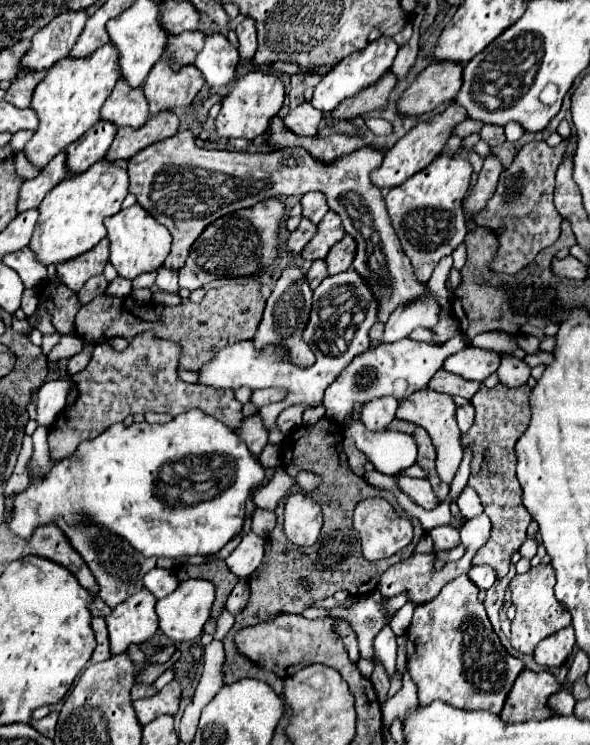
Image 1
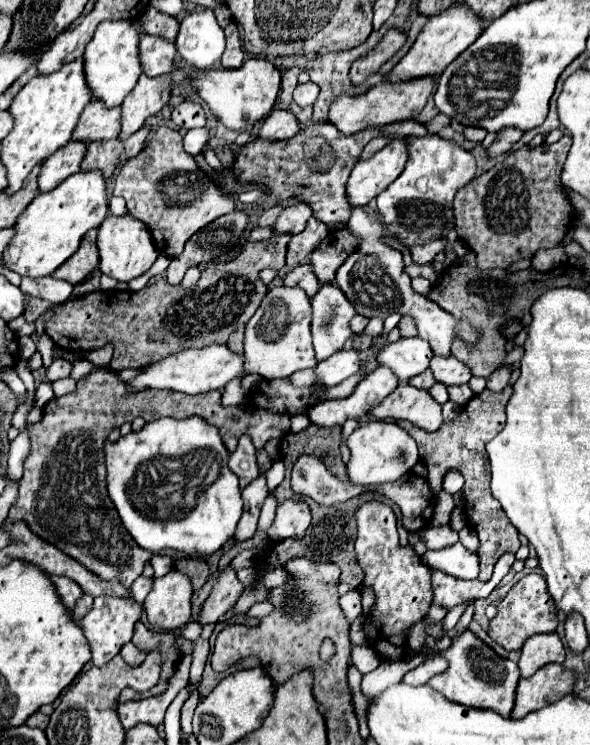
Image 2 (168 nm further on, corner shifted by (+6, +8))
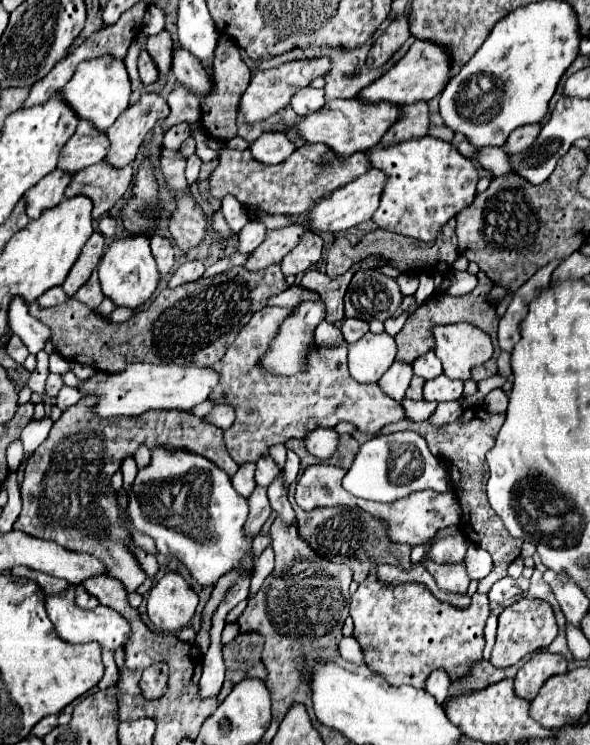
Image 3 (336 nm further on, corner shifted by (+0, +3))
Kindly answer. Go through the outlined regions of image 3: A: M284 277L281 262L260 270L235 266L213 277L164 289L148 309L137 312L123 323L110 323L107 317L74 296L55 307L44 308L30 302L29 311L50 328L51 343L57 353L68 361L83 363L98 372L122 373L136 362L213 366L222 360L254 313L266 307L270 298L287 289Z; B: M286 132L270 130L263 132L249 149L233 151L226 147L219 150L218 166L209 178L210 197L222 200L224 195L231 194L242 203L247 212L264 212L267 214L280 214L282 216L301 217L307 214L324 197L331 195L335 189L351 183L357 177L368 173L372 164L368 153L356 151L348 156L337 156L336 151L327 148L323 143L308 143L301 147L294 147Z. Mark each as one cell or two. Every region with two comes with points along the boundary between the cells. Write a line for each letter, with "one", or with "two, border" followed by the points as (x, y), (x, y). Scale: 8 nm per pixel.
A: one
B: two, border (249, 149), (255, 158), (267, 164), (283, 160), (296, 149)

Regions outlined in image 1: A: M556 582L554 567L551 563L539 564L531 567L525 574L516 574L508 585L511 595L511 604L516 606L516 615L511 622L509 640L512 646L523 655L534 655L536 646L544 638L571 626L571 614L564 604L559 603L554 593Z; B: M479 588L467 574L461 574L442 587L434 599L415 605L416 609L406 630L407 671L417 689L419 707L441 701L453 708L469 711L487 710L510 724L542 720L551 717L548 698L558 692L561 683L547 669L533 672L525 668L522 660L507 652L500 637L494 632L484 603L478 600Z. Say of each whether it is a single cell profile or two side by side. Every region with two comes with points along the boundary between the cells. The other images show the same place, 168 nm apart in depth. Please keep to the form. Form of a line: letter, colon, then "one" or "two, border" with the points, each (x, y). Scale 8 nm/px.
A: one
B: two, border (524, 667), (517, 674), (505, 696), (504, 703), (498, 712), (499, 714)

